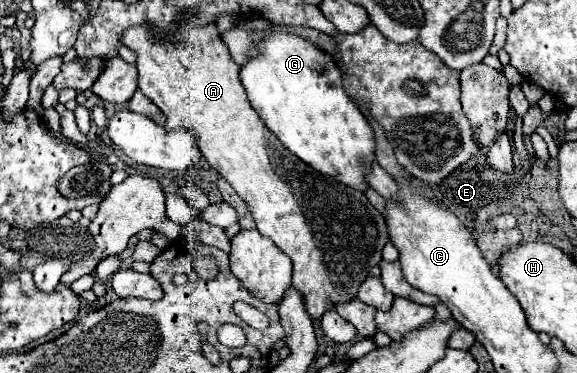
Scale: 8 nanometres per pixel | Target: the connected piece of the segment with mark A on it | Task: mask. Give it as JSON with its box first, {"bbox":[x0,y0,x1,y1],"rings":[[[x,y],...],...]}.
{"bbox":[122,25,388,319],"rings":[[[144,25],[130,27],[124,31],[122,43],[136,51],[138,61],[138,87],[152,99],[166,115],[166,129],[190,129],[200,145],[202,155],[246,201],[256,229],[270,237],[294,263],[292,285],[304,295],[306,309],[312,319],[320,319],[324,311],[332,309],[334,303],[348,301],[356,295],[360,283],[368,277],[370,269],[382,261],[382,249],[388,243],[388,229],[382,213],[366,199],[358,189],[352,189],[334,177],[322,175],[294,153],[290,153],[262,123],[254,107],[250,105],[246,91],[238,79],[240,65],[230,57],[228,47],[222,43],[220,33],[214,25],[190,29],[190,37],[180,45],[154,43]]]}

